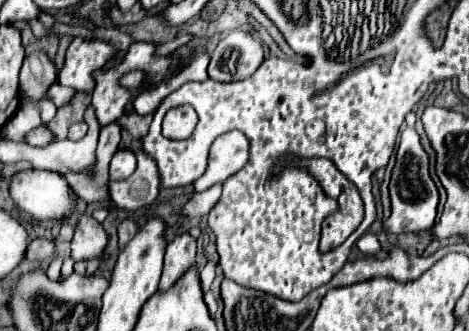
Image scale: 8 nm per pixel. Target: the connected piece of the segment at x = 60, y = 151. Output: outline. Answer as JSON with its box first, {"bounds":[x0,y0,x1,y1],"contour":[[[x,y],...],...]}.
{"bounds":[24,105,101,176],"contour":[[[91,105],[85,111],[84,121],[89,125],[88,133],[80,141],[57,138],[44,148],[32,147],[24,155],[24,161],[31,163],[35,169],[56,171],[64,176],[68,171],[92,171],[94,149],[98,143],[101,126]]]}

